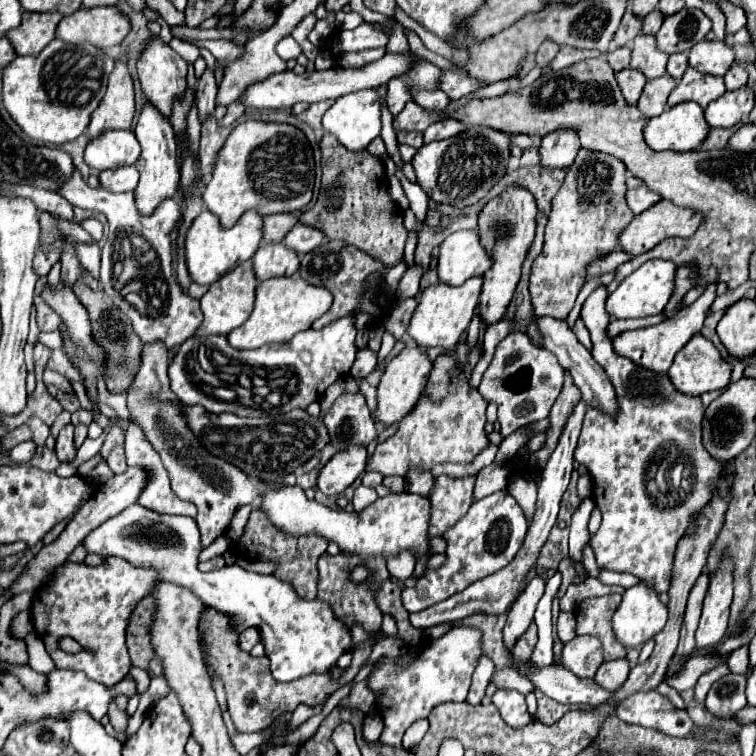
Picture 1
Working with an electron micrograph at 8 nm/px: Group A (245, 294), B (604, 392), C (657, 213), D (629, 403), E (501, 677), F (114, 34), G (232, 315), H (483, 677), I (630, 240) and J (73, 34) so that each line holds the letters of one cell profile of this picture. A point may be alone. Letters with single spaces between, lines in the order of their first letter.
A G
B
C I
D
E
F J
H

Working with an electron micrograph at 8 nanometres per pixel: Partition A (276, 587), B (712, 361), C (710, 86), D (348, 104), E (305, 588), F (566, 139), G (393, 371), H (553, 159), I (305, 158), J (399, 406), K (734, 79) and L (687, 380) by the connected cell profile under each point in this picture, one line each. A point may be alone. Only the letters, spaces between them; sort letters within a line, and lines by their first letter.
A
B L
C
D
E
F H
G J
I
K

